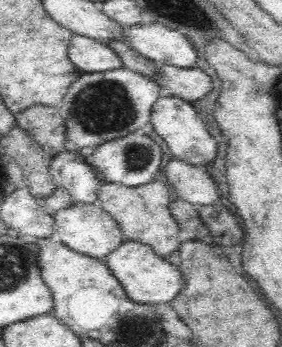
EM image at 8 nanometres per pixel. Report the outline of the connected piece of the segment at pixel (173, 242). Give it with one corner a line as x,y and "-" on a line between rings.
155,181
138,187
124,187
120,184
104,184
99,189
98,199
103,209
111,214
121,226
125,241
131,240
151,246
157,254
165,256
178,252
182,244
180,227
171,213
170,205
174,198
167,182

